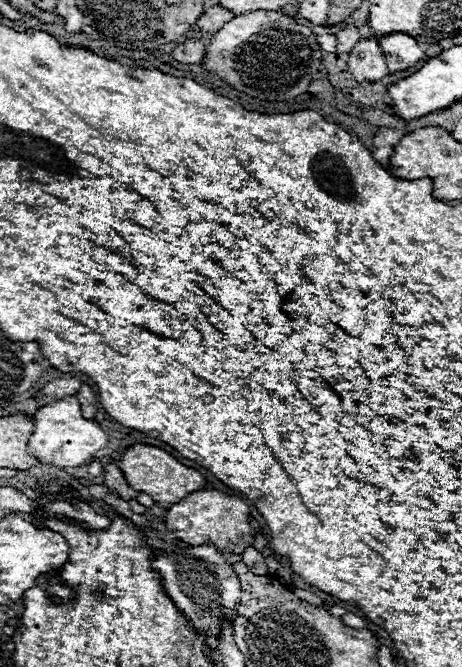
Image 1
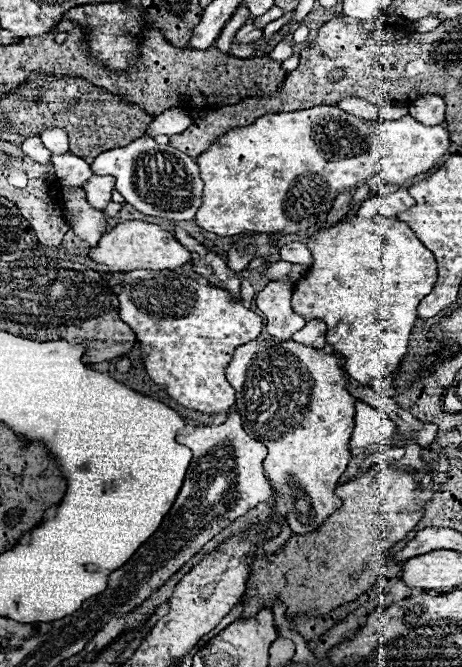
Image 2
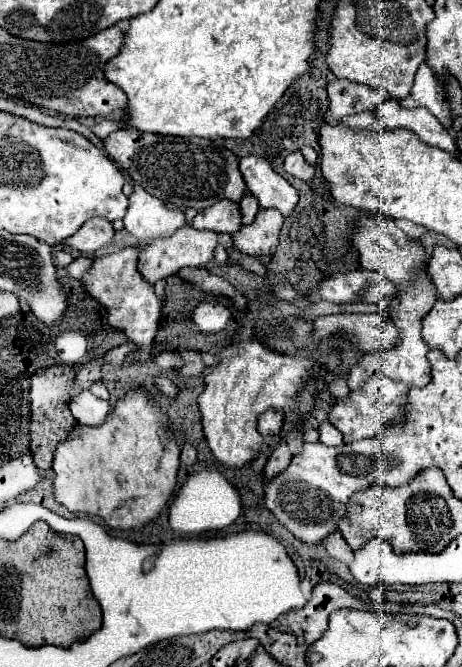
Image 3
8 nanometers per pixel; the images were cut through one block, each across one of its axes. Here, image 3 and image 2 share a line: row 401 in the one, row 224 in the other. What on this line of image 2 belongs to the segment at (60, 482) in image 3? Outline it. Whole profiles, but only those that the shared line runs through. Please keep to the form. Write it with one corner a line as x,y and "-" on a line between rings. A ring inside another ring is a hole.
128,220
106,232
96,248
90,248
88,256
100,264
110,266
112,272
130,272
130,270
176,270
182,264
190,262
190,252
174,238
172,232
162,230
156,224

